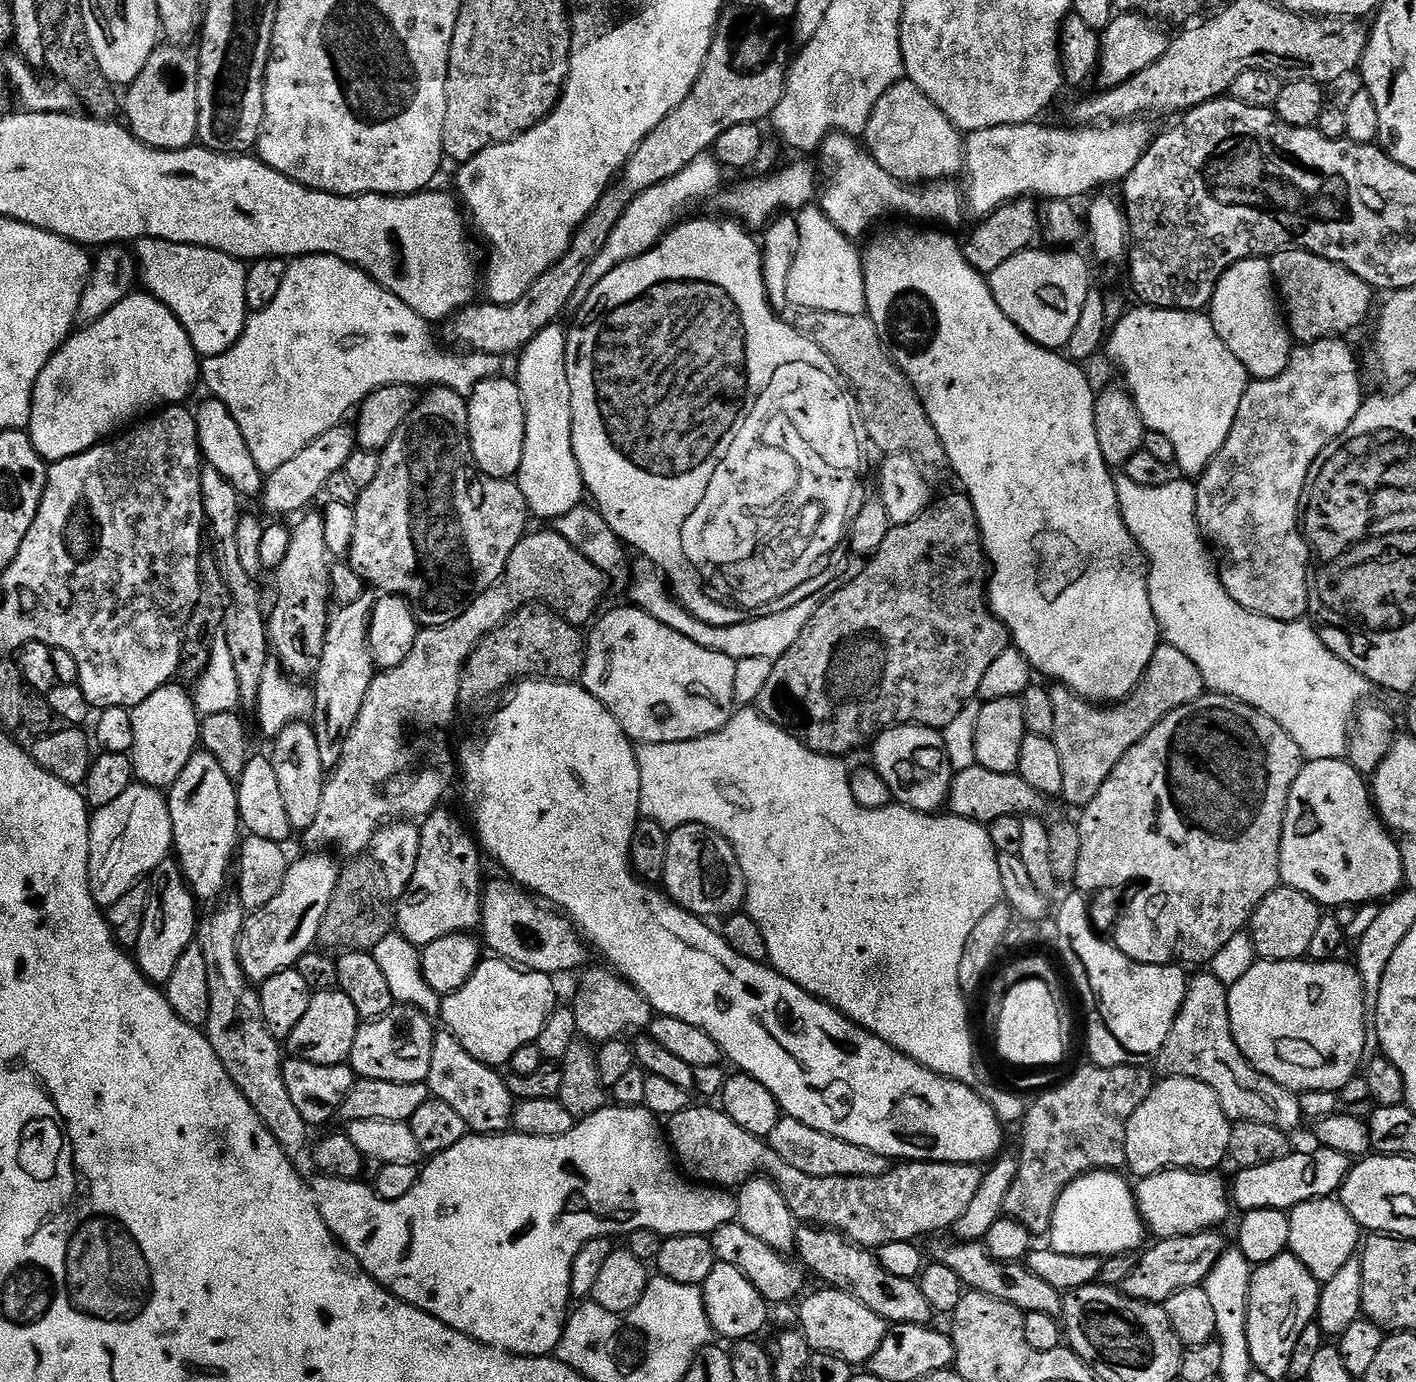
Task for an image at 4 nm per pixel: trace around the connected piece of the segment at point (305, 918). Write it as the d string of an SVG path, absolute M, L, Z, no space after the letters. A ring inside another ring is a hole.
M312 850L304 855L308 856L301 860L293 859L289 863L282 890L278 890L278 894L274 894L266 906L255 909L244 921L238 942L238 958L245 978L253 985L259 986L274 974L295 968L302 954L317 947L319 926L338 886L342 868L340 864L336 865L335 855L320 850Z

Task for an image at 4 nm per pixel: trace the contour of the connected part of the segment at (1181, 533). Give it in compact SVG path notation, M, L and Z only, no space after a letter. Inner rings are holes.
M1120 474L1115 481L1122 518L1150 569L1154 618L1160 627L1163 643L1182 650L1182 654L1198 666L1198 674L1202 674L1204 687L1209 693L1240 700L1274 718L1274 722L1298 742L1298 750L1302 750L1305 761L1345 759L1354 717L1365 699L1363 696L1370 691L1368 680L1335 656L1311 623L1271 620L1238 606L1238 602L1230 598L1196 525L1196 485L1191 479L1173 478L1166 486L1138 486L1138 482L1130 482L1130 478Z

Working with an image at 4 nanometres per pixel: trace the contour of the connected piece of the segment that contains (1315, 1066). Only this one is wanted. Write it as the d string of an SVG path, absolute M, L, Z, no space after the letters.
M1257 959L1256 964L1250 966L1250 970L1246 970L1246 974L1242 978L1238 978L1238 982L1234 982L1228 988L1230 1026L1234 1034L1234 1042L1238 1042L1238 1050L1242 1050L1242 1054L1250 1062L1250 1066L1254 1066L1254 1070L1258 1070L1266 1078L1278 1082L1294 1093L1299 1094L1310 1090L1326 1090L1327 1092L1339 1093L1340 1088L1346 1086L1346 1082L1350 1082L1355 1078L1365 1063L1364 1047L1367 1046L1368 1040L1370 1044L1370 1028L1369 1025L1368 1028L1364 1025L1364 1000L1366 1001L1364 983L1356 967L1351 963L1340 963L1339 959L1323 962L1309 962L1307 959L1287 960L1286 962Z

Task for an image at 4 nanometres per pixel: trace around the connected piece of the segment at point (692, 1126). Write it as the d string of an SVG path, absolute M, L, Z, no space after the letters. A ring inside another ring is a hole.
M689 1106L686 1110L667 1117L666 1139L675 1163L693 1181L705 1186L736 1190L753 1176L763 1174L778 1186L782 1198L786 1198L786 1206L790 1206L797 1221L808 1226L832 1228L842 1233L846 1239L869 1250L878 1250L890 1242L916 1242L919 1241L919 1236L932 1236L935 1232L946 1231L947 1228L948 1231L955 1229L958 1218L962 1218L962 1214L970 1210L970 1202L974 1202L974 1194L978 1194L978 1186L982 1186L984 1181L984 1172L977 1165L944 1164L941 1160L900 1162L889 1167L886 1174L862 1178L818 1178L802 1174L802 1170L794 1170L790 1162L782 1162L782 1158L778 1158L778 1154L774 1154L772 1147L761 1137L742 1130L742 1126L738 1126L738 1122L731 1120L719 1107Z

